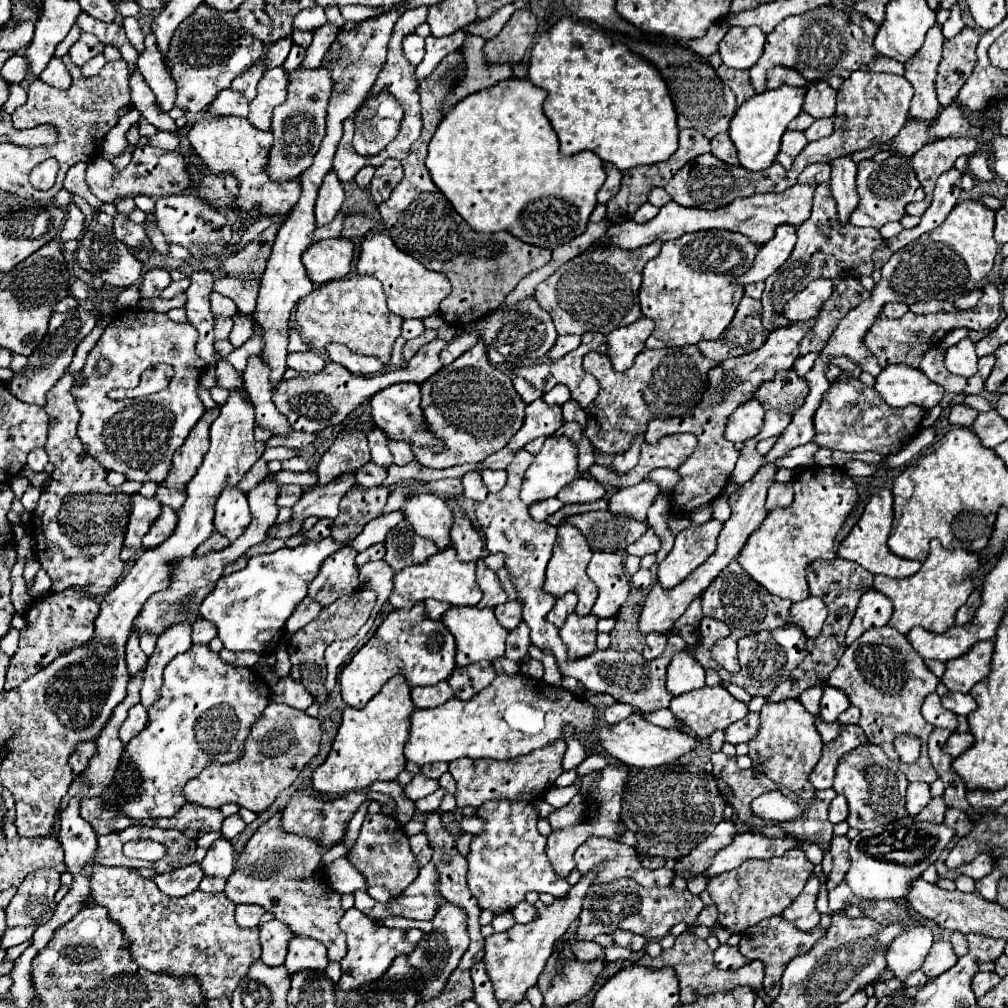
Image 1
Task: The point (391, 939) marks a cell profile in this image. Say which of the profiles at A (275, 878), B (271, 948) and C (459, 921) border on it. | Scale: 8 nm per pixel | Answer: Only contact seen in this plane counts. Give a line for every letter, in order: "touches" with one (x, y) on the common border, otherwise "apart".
A: touches (344, 936)
B: apart
C: touches (417, 944)

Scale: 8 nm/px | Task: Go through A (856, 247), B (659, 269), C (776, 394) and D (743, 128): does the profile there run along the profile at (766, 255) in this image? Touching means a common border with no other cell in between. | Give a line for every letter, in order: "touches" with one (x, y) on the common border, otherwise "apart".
A: touches (787, 258)
B: touches (748, 269)
C: apart
D: apart

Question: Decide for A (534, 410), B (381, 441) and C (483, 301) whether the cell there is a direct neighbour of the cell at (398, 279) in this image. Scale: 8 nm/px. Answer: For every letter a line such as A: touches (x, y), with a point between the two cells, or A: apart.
A: apart
B: apart
C: touches (422, 264)

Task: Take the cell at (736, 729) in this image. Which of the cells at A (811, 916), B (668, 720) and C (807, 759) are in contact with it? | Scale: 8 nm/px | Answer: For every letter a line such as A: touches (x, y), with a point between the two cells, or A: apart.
A: apart
B: apart
C: touches (757, 730)

